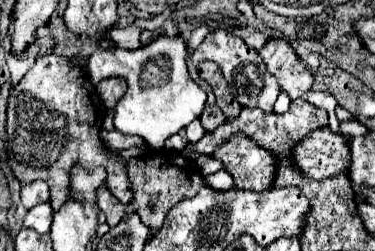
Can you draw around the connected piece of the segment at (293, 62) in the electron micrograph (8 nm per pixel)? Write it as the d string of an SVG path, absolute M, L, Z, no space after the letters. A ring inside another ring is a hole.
M269 39L259 55L267 65L267 71L279 81L281 89L289 95L291 101L299 99L311 89L311 73L303 69L297 53L283 39Z

